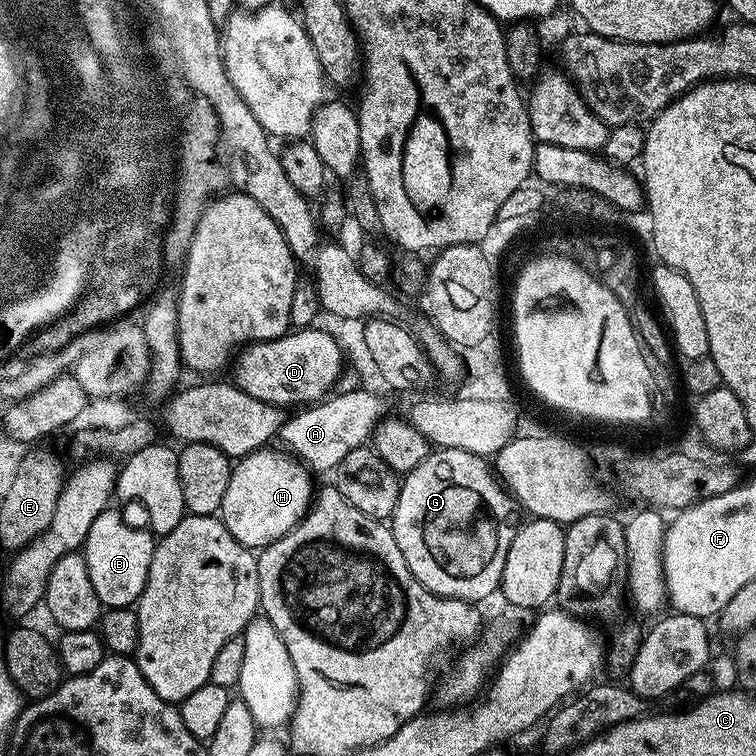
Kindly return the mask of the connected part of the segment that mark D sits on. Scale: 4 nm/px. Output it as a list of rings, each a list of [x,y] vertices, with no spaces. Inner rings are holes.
[[[302,328],[289,331],[277,340],[257,340],[240,349],[231,365],[231,379],[236,387],[240,388],[250,398],[258,398],[262,402],[289,406],[311,406],[327,397],[335,389],[336,380],[339,379],[346,368],[346,352],[340,348],[338,342],[328,333],[314,328]]]

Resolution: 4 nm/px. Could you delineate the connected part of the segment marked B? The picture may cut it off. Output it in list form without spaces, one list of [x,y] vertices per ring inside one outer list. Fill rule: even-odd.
[[[109,510],[94,518],[94,526],[90,526],[90,534],[86,534],[84,539],[82,555],[90,582],[94,582],[94,594],[98,594],[103,607],[126,608],[135,605],[146,586],[150,558],[155,549],[153,533],[144,526],[131,528],[122,513]]]

